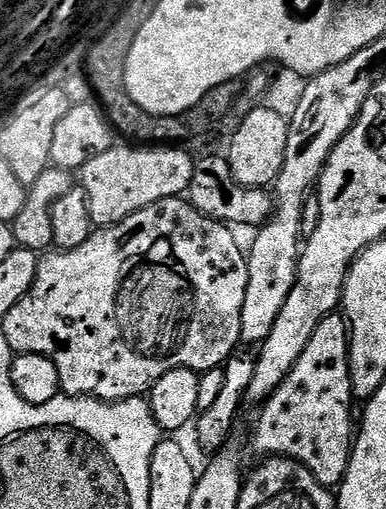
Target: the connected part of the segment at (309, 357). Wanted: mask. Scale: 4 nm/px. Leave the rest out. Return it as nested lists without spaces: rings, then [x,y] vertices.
[[[342,315],[324,318],[317,330],[313,330],[309,346],[305,346],[301,358],[291,367],[285,382],[277,386],[269,399],[262,401],[260,408],[263,409],[251,432],[251,448],[260,452],[260,457],[287,456],[306,466],[313,478],[329,489],[343,483],[353,447],[348,339],[347,321]]]

